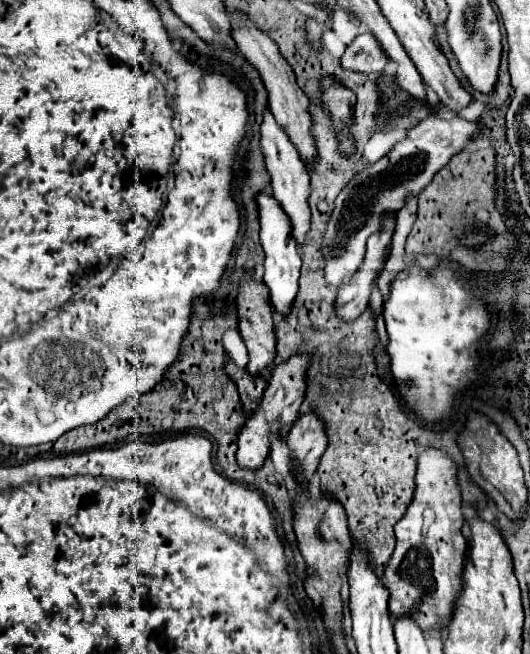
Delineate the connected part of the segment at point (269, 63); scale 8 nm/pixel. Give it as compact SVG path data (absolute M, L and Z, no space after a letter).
M237 14L231 18L233 22L233 38L237 42L239 52L247 58L247 62L251 66L255 66L261 74L261 80L269 92L269 106L271 112L277 116L277 120L283 124L283 128L287 130L287 136L291 136L291 142L295 144L295 148L299 150L301 158L305 160L305 164L313 164L317 160L317 150L313 144L313 138L309 134L309 126L311 126L311 116L309 116L309 98L303 94L303 90L297 86L295 82L295 74L291 70L291 66L283 60L277 44L265 34L261 32L251 20L247 20L245 16Z

